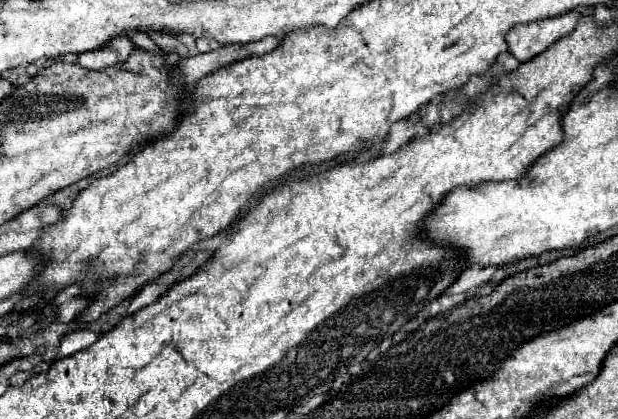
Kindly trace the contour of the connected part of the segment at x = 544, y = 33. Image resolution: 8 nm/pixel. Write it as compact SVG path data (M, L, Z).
M568 12L568 14L556 16L556 18L514 26L506 34L508 54L512 54L518 62L528 62L528 60L536 58L548 46L552 46L556 40L570 34L576 28L578 18L580 18L578 12Z

